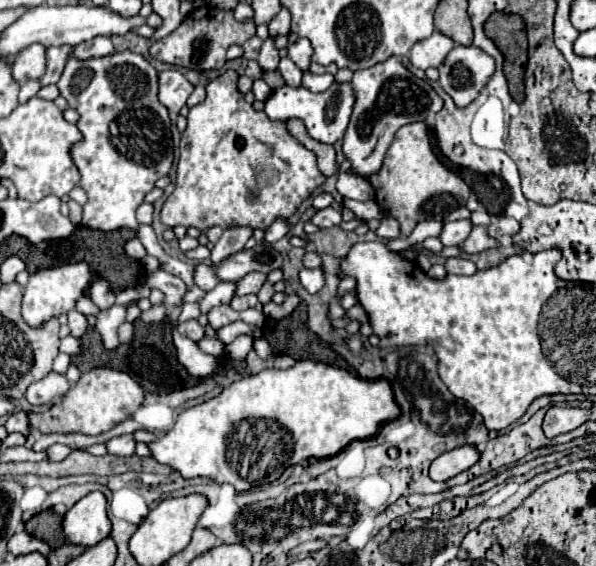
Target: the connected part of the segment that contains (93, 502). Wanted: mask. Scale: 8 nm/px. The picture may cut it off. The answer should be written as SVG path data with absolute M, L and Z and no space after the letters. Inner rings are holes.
M89 492L63 516L63 534L71 544L93 546L107 538L109 532L107 498L101 492Z

